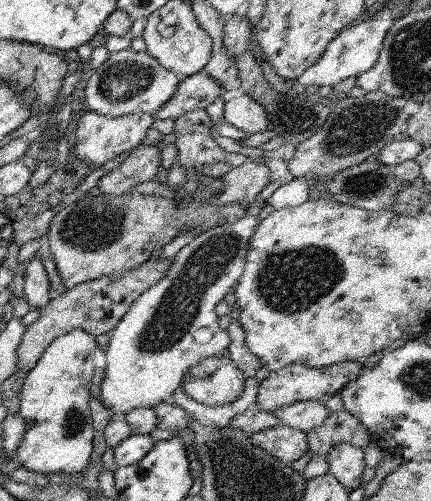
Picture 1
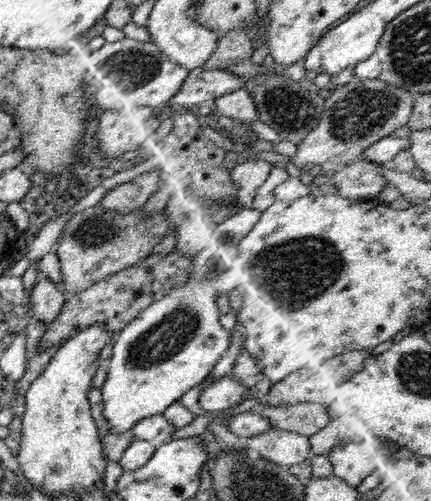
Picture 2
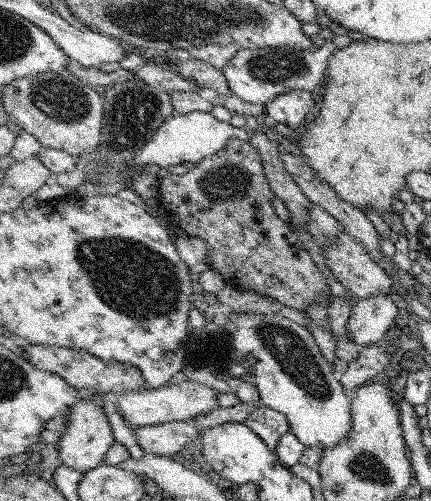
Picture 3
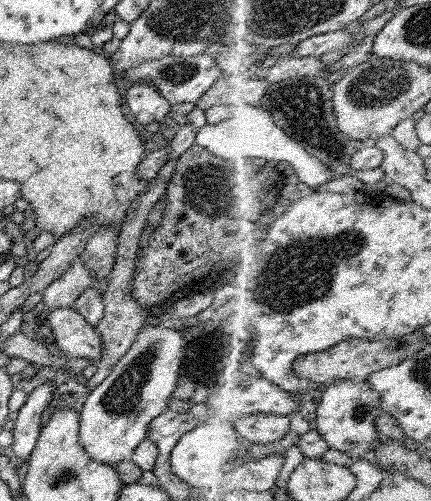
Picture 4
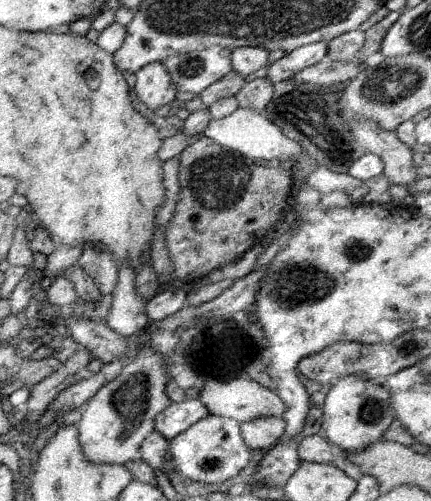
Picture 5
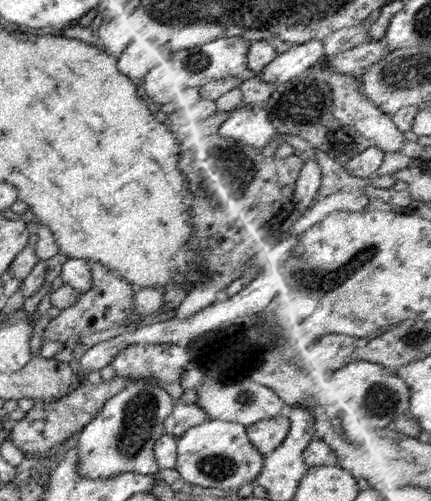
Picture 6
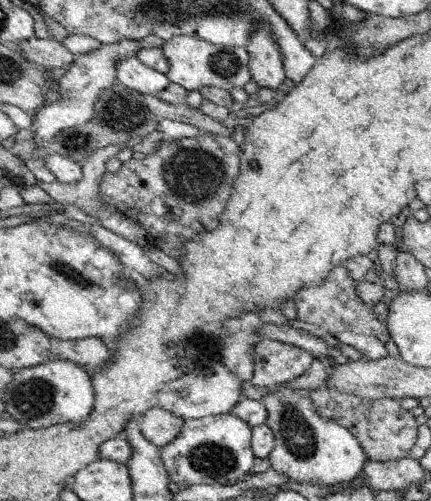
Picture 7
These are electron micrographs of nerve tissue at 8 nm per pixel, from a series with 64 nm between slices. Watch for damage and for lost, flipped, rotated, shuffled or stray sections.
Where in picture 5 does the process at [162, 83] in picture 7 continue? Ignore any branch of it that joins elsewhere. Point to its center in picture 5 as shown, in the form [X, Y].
[294, 62]

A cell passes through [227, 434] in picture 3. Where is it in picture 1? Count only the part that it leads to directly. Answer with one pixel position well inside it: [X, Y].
[151, 491]

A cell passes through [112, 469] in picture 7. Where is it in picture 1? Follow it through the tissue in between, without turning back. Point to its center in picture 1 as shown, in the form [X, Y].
[324, 499]

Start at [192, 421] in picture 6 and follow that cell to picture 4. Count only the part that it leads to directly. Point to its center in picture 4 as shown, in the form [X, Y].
[165, 431]

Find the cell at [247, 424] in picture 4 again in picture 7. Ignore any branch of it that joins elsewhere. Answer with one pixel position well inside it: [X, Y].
[158, 426]

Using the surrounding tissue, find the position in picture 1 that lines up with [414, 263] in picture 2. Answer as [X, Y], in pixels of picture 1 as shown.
[418, 268]

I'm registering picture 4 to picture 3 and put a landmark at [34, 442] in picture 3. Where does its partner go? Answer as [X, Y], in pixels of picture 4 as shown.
[396, 436]

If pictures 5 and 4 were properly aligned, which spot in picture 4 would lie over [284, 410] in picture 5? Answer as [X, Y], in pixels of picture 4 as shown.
[284, 404]

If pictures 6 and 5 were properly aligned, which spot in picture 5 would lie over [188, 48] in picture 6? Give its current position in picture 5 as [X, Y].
[191, 52]

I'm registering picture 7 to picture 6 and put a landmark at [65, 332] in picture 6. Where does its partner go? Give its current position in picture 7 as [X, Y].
[368, 327]

